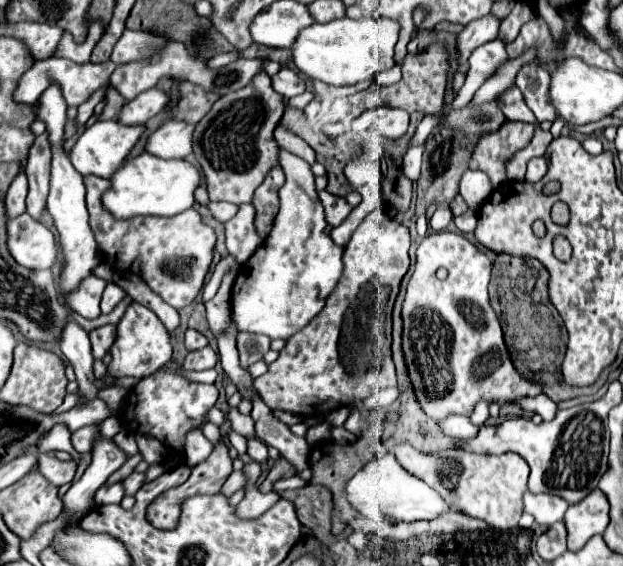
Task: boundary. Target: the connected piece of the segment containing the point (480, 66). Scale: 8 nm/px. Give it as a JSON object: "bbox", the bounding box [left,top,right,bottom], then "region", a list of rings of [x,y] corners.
{"bbox":[448,39,508,109],"region":[[[494,39],[494,41],[488,41],[482,47],[478,47],[478,51],[474,51],[474,55],[470,55],[470,59],[468,59],[470,71],[468,71],[468,77],[466,77],[466,81],[468,81],[466,89],[462,89],[464,93],[458,93],[458,97],[454,99],[452,105],[448,105],[448,109],[450,107],[462,107],[464,103],[468,103],[470,97],[474,95],[474,91],[486,81],[490,71],[496,65],[506,63],[506,61],[508,61],[508,55],[506,55],[502,39]]]}

